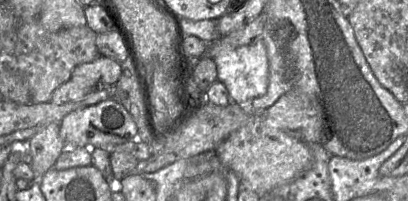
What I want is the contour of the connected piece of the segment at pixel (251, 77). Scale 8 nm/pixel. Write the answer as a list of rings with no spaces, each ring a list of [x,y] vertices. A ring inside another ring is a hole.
[[[259,40],[250,45],[223,50],[214,58],[217,66],[218,81],[227,88],[231,103],[248,105],[253,99],[263,96],[269,85],[268,52],[264,40]]]

